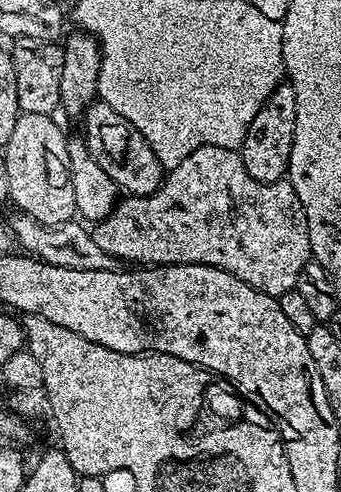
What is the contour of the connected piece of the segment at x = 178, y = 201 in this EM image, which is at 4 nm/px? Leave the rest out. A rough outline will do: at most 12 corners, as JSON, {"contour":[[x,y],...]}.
{"contour":[[200,146],[97,221],[134,266],[212,266],[275,298],[312,260],[289,179]]}

